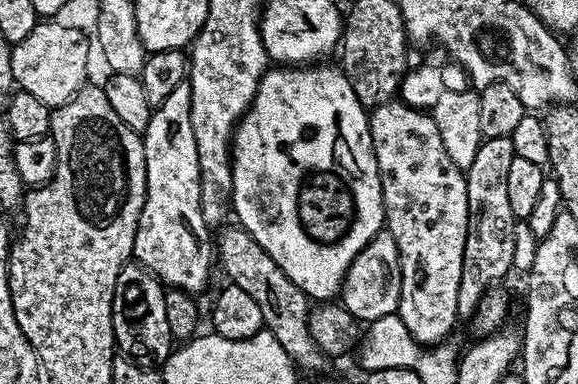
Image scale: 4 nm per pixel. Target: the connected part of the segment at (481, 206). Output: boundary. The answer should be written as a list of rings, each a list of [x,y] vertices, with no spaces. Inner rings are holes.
[[[509,137],[487,139],[478,145],[478,152],[465,171],[467,185],[467,241],[463,245],[463,277],[459,277],[458,320],[472,320],[481,298],[498,286],[505,274],[513,271],[515,229],[518,220],[511,213],[507,198],[507,176],[513,160]]]

